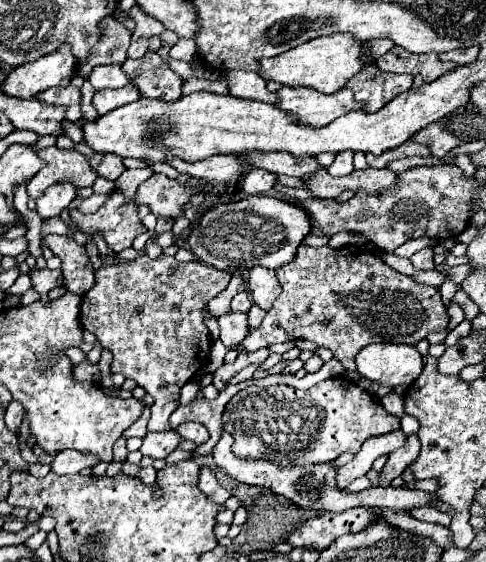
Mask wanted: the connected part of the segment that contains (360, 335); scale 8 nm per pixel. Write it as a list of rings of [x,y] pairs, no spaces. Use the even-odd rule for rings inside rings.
[[[299,246],[299,252],[293,262],[275,270],[281,282],[283,292],[277,296],[273,306],[267,310],[263,322],[249,332],[245,338],[245,346],[239,352],[255,352],[259,348],[269,348],[277,342],[287,340],[311,340],[323,348],[329,348],[343,368],[356,371],[355,356],[367,344],[373,342],[395,342],[395,344],[417,344],[429,332],[439,332],[447,326],[449,314],[441,302],[439,290],[431,286],[423,286],[413,278],[399,274],[395,268],[387,266],[377,252],[369,252],[365,248],[311,248]]]

